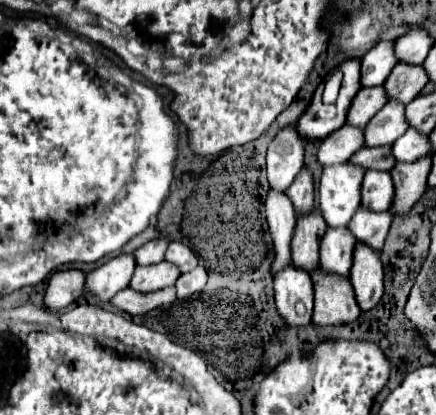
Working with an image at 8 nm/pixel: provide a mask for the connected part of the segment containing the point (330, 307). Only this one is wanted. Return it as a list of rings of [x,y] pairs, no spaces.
[[[316,270],[316,274],[310,276],[316,292],[312,324],[342,326],[358,320],[362,310],[356,306],[348,278],[336,274],[324,274],[322,270]]]

